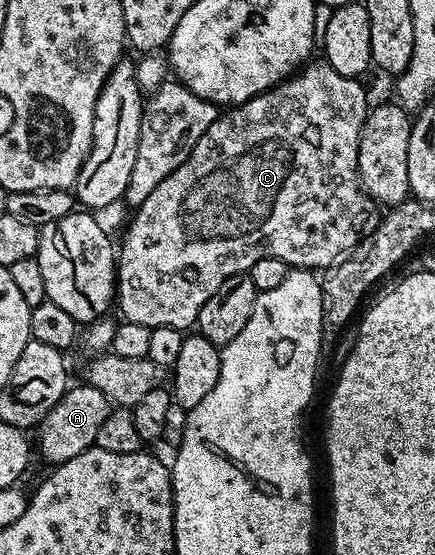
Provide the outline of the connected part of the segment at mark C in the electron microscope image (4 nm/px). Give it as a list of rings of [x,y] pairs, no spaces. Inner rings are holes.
[[[323,60],[313,61],[311,64],[305,65],[299,72],[291,75],[287,80],[280,83],[278,86],[272,87],[270,90],[265,90],[264,93],[254,96],[249,102],[242,103],[241,106],[233,106],[225,109],[223,113],[216,117],[214,124],[210,124],[210,128],[206,128],[206,132],[198,140],[198,144],[194,144],[194,148],[190,152],[190,156],[183,164],[176,170],[170,172],[170,176],[166,176],[166,180],[162,180],[162,184],[158,184],[158,188],[154,188],[154,192],[150,192],[150,196],[146,196],[144,203],[138,207],[135,207],[134,213],[136,214],[132,218],[132,223],[128,226],[128,231],[124,234],[124,243],[119,243],[118,246],[118,269],[116,272],[116,297],[114,299],[115,305],[120,305],[120,318],[126,322],[133,322],[134,324],[142,324],[149,328],[174,328],[181,332],[187,331],[189,328],[195,327],[196,317],[198,312],[202,308],[202,304],[206,304],[206,300],[210,300],[210,296],[214,296],[214,291],[222,285],[222,280],[226,280],[230,276],[235,274],[242,274],[248,272],[252,265],[258,260],[262,260],[264,257],[274,257],[278,260],[282,260],[292,268],[307,268],[313,272],[323,271],[325,268],[331,268],[341,261],[349,252],[356,249],[360,245],[365,235],[373,234],[376,230],[376,224],[378,221],[377,203],[373,202],[367,194],[364,193],[360,185],[360,173],[358,172],[358,144],[360,143],[360,127],[364,124],[364,118],[368,115],[370,109],[370,101],[366,95],[360,91],[360,82],[355,78],[347,78],[342,76],[342,72],[334,72],[334,68],[330,68],[328,63]]]

